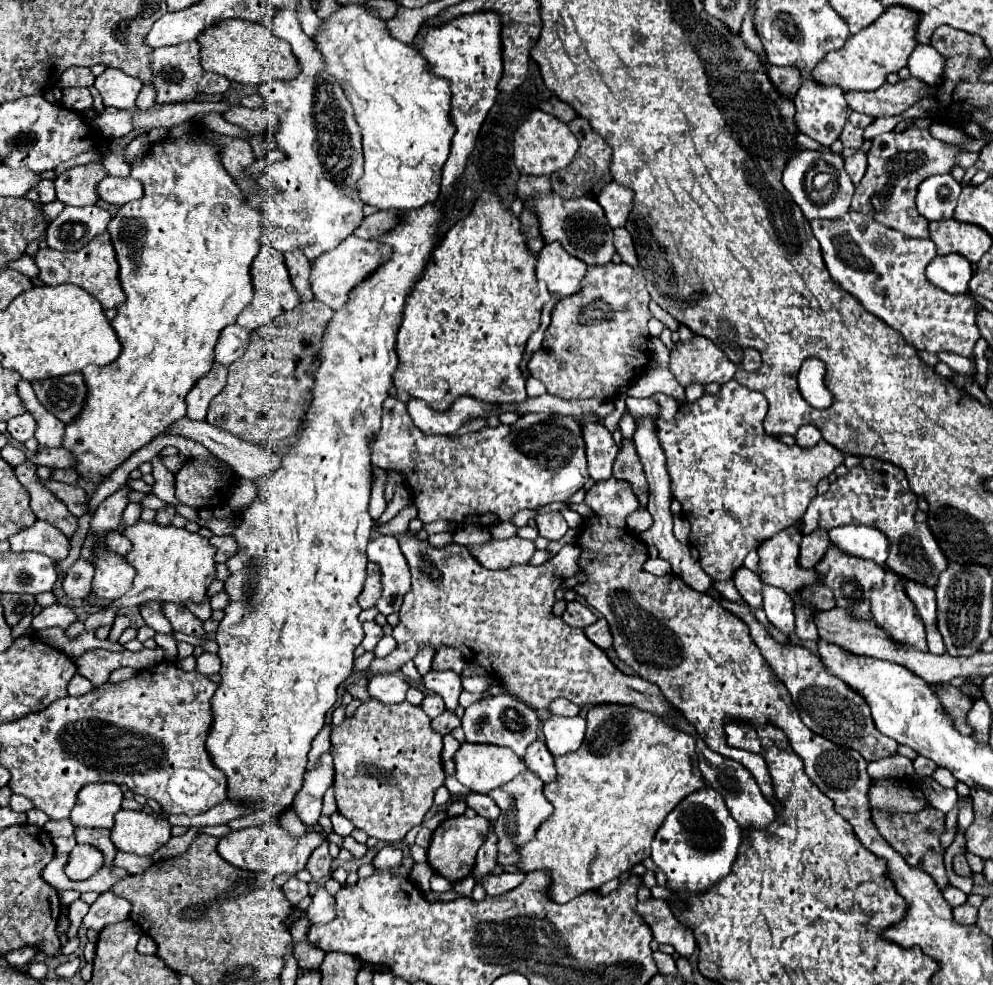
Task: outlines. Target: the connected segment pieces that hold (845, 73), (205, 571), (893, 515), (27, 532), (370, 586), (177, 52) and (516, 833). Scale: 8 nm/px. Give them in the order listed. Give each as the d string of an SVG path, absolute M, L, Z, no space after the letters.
M904 7L886 9L870 27L852 35L840 51L828 53L816 69L812 69L812 79L820 85L836 85L844 93L848 91L872 91L878 89L890 73L898 73L906 67L910 53L916 47L916 13Z
M142 519L126 527L124 535L132 541L132 551L126 555L126 561L136 569L136 577L132 589L114 601L116 607L134 607L150 599L172 603L184 603L186 599L200 603L206 599L206 589L214 581L214 549L208 539L174 525L162 527Z
M866 457L862 459L860 465L852 467L844 477L836 479L828 493L818 495L810 501L802 521L804 521L804 531L802 533L812 533L814 529L834 529L838 525L870 525L886 533L886 537L892 543L890 557L886 561L888 567L892 567L900 577L926 583L926 587L936 589L936 581L940 573L948 567L948 561L944 553L940 551L936 539L932 537L932 531L928 529L926 523L916 523L914 521L914 511L916 511L916 495L912 491L906 493L908 481L902 469L898 469L892 463Z
M36 521L30 527L24 527L20 533L8 539L10 549L20 551L36 551L48 555L52 561L62 561L70 553L70 539L56 527L46 521Z
M368 563L368 579L364 583L364 591L358 597L358 603L362 609L370 609L376 605L378 597L382 593L380 587L380 567L376 563Z
M184 41L170 47L160 47L152 53L152 71L154 71L154 87L158 91L156 103L178 103L190 101L198 93L218 95L230 89L230 81L216 73L204 73L200 65L200 43L198 41Z
M526 769L520 777L514 777L512 781L504 783L502 787L498 787L490 793L494 803L500 807L500 817L496 819L496 835L500 839L498 841L500 853L516 853L516 847L520 843L534 839L534 833L540 827L540 823L546 821L546 817L552 813L552 805L544 797L542 787L544 787L544 783L540 781L540 777L536 777L534 771Z

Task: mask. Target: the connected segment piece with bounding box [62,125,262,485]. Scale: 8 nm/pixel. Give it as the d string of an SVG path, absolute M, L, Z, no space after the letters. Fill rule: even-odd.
M196 125L192 131L188 131L182 137L166 137L162 141L156 141L150 145L148 155L144 157L144 161L136 167L132 167L132 177L140 179L144 185L144 197L132 203L126 203L118 215L110 221L108 225L108 233L112 237L112 245L116 249L118 255L118 265L120 265L120 281L126 293L126 301L122 305L118 305L118 315L112 321L112 327L122 343L122 353L118 355L116 361L108 363L106 367L100 365L88 365L82 369L82 377L84 383L88 385L88 397L84 403L84 409L80 411L80 417L76 417L76 421L66 425L66 433L62 439L62 447L68 449L74 457L74 465L72 469L76 469L78 477L90 483L102 483L118 465L122 465L134 451L138 451L140 447L148 445L156 435L164 433L174 421L186 417L186 395L188 391L196 385L198 379L202 379L208 369L212 367L214 361L214 347L216 341L220 337L220 331L226 325L236 323L236 317L240 315L240 311L252 301L254 297L254 289L252 289L252 277L250 277L250 265L260 249L258 237L260 237L260 229L262 229L262 217L260 217L260 209L256 207L246 207L244 201L246 197L240 193L240 187L234 183L234 179L224 171L222 163L220 163L220 149L216 149L216 145L208 145L202 137L202 131L206 131L202 125Z

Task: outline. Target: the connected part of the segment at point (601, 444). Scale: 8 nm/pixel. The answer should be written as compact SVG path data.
M602 423L582 425L582 435L586 443L588 473L594 481L606 481L612 477L612 465L618 455L618 447L610 431Z

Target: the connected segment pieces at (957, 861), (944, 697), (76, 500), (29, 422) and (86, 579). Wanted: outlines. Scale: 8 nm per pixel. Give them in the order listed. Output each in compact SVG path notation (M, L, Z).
M954 855L954 859L952 859L952 867L954 867L956 875L960 875L960 877L970 877L970 867L968 867L964 855Z
M944 683L938 687L938 699L942 701L946 713L952 715L958 731L962 735L972 735L972 727L968 725L968 711L974 705L974 699L964 695L960 689L952 687L950 683Z
M44 479L44 487L48 487L48 491L54 493L54 497L60 499L72 515L82 517L86 513L88 499L86 499L86 493L80 487L60 483L60 481L54 481L54 479Z
M22 413L8 421L8 433L12 435L12 439L16 439L20 443L34 437L34 429L36 429L36 421L30 413Z
M78 559L64 577L64 593L70 599L86 599L90 595L90 585L92 585L92 577L94 577L94 565L88 559Z

